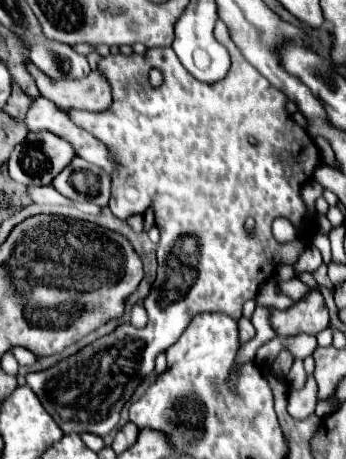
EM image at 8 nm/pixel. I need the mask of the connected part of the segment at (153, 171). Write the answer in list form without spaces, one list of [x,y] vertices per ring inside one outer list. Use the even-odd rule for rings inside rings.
[[[220,19],[215,24],[214,36],[231,55],[231,73],[227,73],[225,79],[213,85],[195,81],[195,77],[183,69],[171,47],[147,49],[145,55],[107,55],[97,63],[97,69],[103,77],[107,77],[107,81],[111,81],[111,107],[105,113],[69,111],[71,119],[79,127],[87,129],[93,137],[107,145],[107,151],[115,161],[109,201],[113,215],[127,219],[131,215],[143,215],[151,207],[161,241],[157,247],[157,279],[145,299],[145,309],[149,313],[147,327],[135,329],[121,325],[111,335],[97,339],[55,367],[27,375],[27,385],[65,433],[95,433],[99,437],[111,433],[117,427],[119,413],[135,387],[155,369],[155,357],[167,351],[181,337],[196,314],[221,311],[231,317],[241,317],[244,303],[255,298],[259,283],[269,281],[279,263],[293,265],[309,243],[305,239],[309,233],[303,233],[303,221],[309,219],[309,211],[301,199],[301,187],[321,165],[319,149],[311,135],[287,111],[287,95],[281,89],[275,89],[241,55],[237,45],[231,41],[227,26]],[[153,67],[161,69],[165,77],[159,89],[153,89],[147,79],[149,69]],[[247,135],[257,139],[257,147],[249,145]],[[247,217],[253,217],[257,223],[257,233],[253,237],[249,237],[243,227]],[[277,217],[285,217],[293,223],[297,229],[297,237],[293,241],[275,241],[271,223]]]

